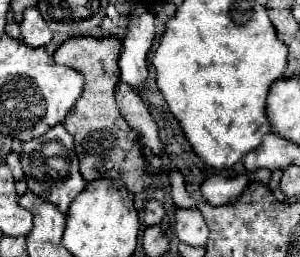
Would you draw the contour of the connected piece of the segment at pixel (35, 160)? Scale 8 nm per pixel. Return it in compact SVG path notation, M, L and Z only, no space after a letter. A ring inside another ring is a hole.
M64 125L52 127L48 133L44 133L38 139L32 139L28 143L22 143L20 151L20 163L26 175L28 189L34 195L40 195L48 203L54 203L62 215L68 213L70 203L74 201L76 195L80 195L86 187L86 181L82 179L78 171L78 157L74 153L74 139L72 135L64 129Z

